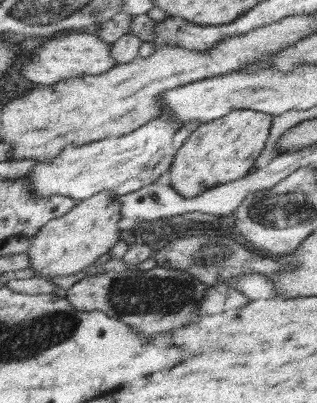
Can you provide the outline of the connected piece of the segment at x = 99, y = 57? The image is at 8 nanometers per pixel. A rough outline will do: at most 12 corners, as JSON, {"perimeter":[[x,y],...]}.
{"perimeter":[[94,32],[46,41],[22,68],[51,86],[114,67],[110,45]]}

